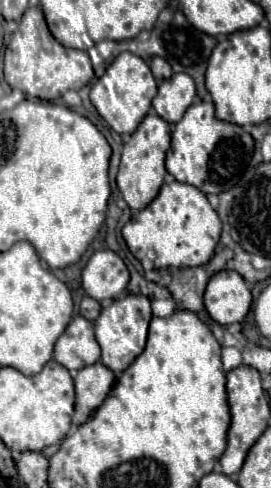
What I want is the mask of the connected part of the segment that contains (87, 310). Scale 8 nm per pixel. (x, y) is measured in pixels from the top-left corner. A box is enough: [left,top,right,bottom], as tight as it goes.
[80,297,102,321]

